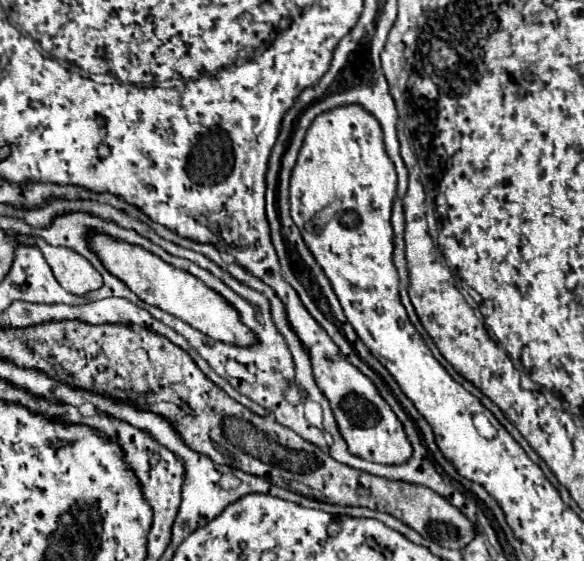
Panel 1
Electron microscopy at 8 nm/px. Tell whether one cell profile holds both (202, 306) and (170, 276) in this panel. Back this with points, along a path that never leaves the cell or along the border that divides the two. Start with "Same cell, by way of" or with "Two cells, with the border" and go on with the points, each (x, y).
Same cell, by way of (186, 289)

